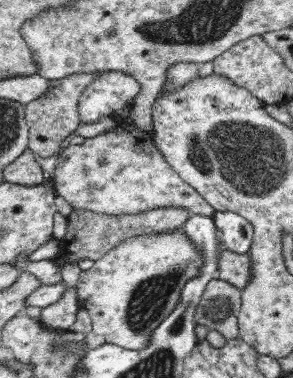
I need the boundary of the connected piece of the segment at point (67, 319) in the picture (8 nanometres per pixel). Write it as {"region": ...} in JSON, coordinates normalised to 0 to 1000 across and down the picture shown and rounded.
{"region":[[[215,701],[218,767],[195,796],[137,817],[137,836],[126,847],[147,865],[235,876],[256,860],[263,823],[276,815],[263,775],[273,717],[276,712],[263,701]]]}

